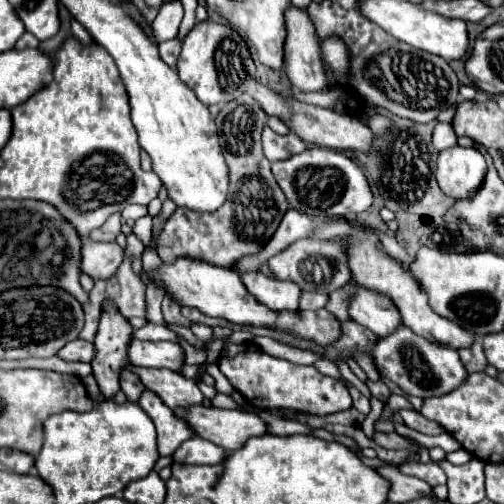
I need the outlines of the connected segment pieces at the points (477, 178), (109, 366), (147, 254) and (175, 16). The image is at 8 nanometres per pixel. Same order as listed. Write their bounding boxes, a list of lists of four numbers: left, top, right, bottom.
[[435,147,485,199],[91,307,133,399],[141,249,161,271],[153,1,183,43]]

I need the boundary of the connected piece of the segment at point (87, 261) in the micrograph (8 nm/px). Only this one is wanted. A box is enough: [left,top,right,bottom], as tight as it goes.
[79,241,123,279]

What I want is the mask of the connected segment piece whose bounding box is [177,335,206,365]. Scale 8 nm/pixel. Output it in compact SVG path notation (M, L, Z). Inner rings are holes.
M177 335L178 342L186 354L186 363L191 365L202 365L206 361L206 353L191 346L185 339Z

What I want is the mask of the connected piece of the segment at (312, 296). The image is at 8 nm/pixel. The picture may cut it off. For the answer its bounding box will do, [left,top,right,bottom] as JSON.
[299,291,329,311]

